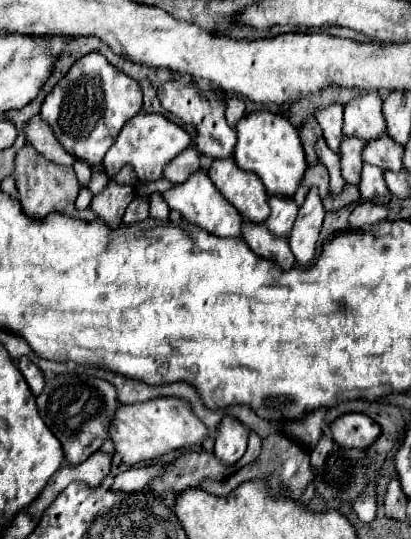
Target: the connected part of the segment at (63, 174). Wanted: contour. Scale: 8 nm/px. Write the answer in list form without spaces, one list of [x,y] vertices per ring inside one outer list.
[[[26,144],[16,156],[16,186],[20,192],[22,212],[34,220],[44,218],[52,212],[66,214],[66,216],[72,216],[72,218],[78,218],[84,222],[92,222],[96,218],[96,214],[92,210],[76,210],[74,208],[80,186],[76,182],[72,166],[60,166],[60,164],[50,162],[40,152],[36,152],[36,148],[32,148],[32,144]]]

